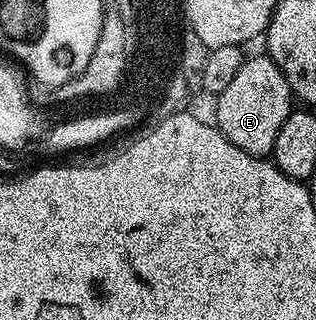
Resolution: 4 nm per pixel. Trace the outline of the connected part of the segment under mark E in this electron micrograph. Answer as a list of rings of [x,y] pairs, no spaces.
[[[257,54],[257,90],[221,90],[217,94],[219,100],[215,104],[215,117],[213,123],[219,129],[219,133],[233,146],[245,150],[245,154],[250,156],[270,157],[273,146],[277,142],[277,133],[280,132],[281,126],[285,126],[285,118],[293,111],[293,93],[285,74],[266,54]]]

